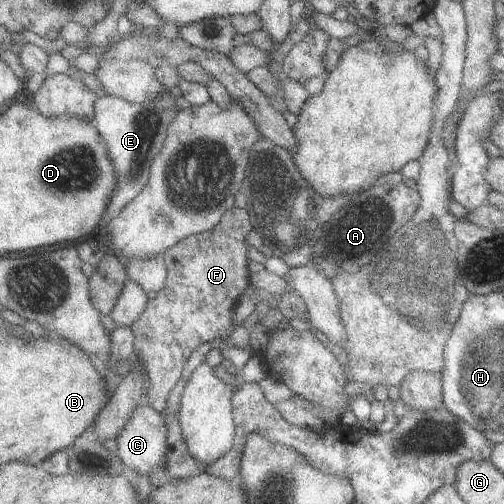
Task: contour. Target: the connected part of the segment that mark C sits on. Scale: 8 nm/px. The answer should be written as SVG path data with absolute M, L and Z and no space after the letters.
M145 402L137 405L127 418L123 428L114 438L116 444L115 454L124 464L124 470L128 469L137 472L137 474L146 474L151 468L159 468L164 471L164 438L166 437L166 426L164 425L163 414L153 410Z

